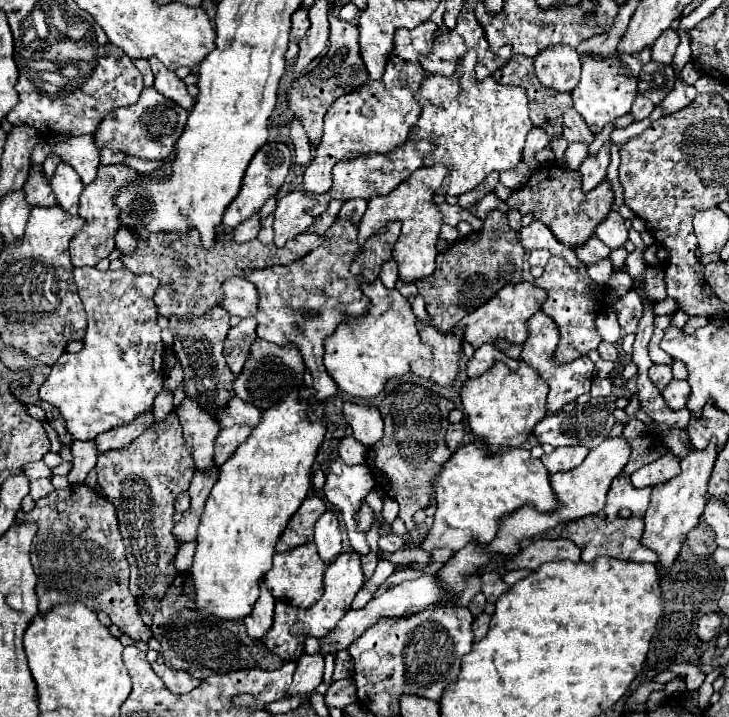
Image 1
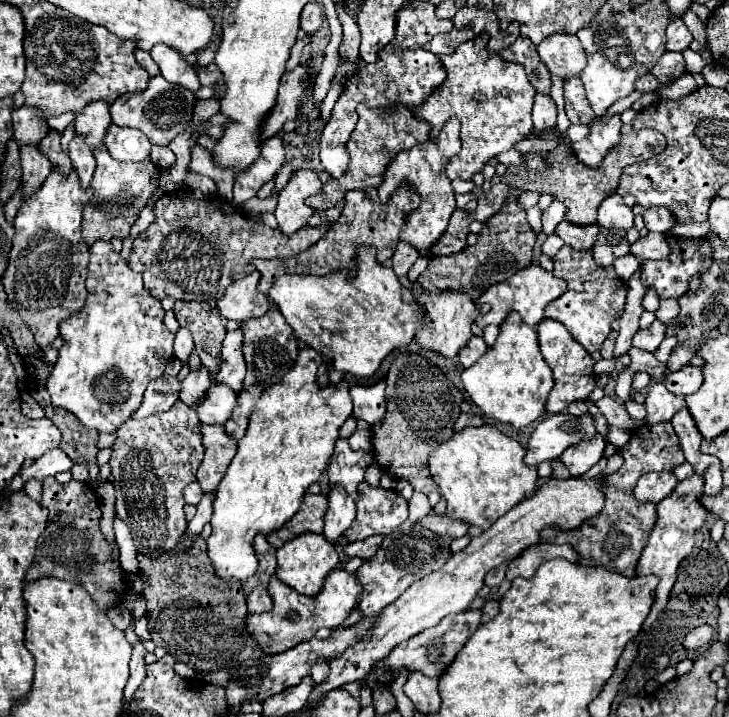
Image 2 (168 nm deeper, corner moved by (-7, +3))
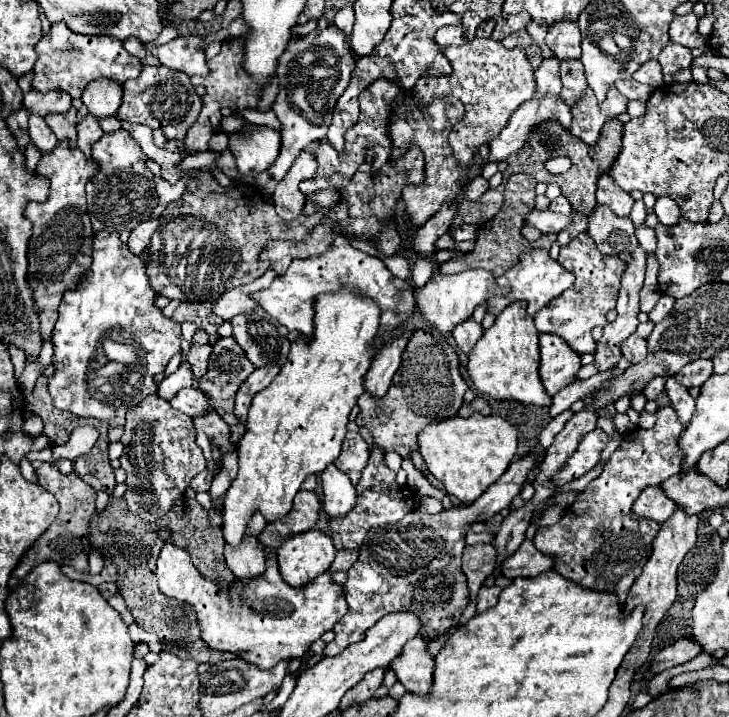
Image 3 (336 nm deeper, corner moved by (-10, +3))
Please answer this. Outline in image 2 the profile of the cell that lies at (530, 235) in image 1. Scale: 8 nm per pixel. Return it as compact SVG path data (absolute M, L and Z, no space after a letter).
M553 202L545 212L543 212L543 234L551 236L555 234L555 226L559 226L559 222L565 216L565 206L561 202Z

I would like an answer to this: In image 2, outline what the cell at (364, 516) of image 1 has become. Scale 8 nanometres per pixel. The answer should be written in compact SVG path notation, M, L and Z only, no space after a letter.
M367 482L359 486L357 516L345 532L349 542L365 540L375 534L391 534L407 520L407 502L393 490L373 488Z

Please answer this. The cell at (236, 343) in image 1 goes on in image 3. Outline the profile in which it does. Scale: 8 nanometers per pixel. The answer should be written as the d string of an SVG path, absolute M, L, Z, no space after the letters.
M218 338L218 342L214 342L212 346L212 354L210 354L210 366L208 372L198 380L198 388L210 398L210 402L214 402L214 410L222 416L222 420L230 426L230 438L234 442L238 442L244 434L244 424L234 416L234 396L240 388L240 384L254 372L252 362L246 358L244 350L236 344L234 338Z

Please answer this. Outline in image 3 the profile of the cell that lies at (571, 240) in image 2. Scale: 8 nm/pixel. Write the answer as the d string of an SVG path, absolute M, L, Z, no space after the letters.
M532 210L528 216L526 216L526 224L538 228L540 232L548 234L548 232L560 232L564 230L568 224L570 224L570 216L564 216L564 214L556 214L552 210Z

